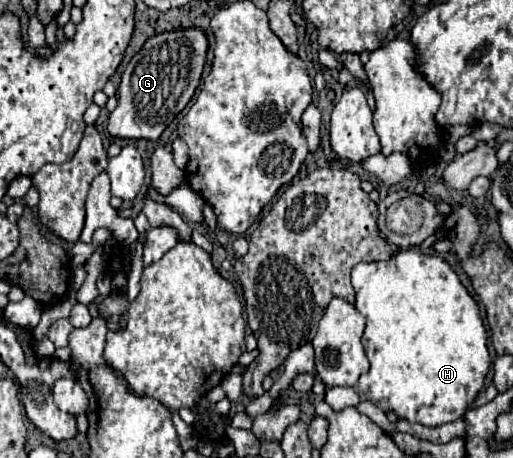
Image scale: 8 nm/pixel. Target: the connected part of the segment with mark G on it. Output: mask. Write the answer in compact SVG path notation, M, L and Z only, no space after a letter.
M178 28L148 38L122 72L118 106L108 118L108 132L120 138L158 140L194 96L206 66L206 54L208 36L202 28Z

